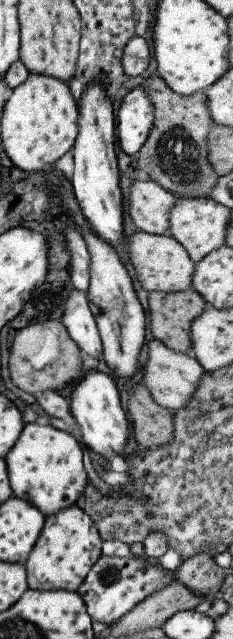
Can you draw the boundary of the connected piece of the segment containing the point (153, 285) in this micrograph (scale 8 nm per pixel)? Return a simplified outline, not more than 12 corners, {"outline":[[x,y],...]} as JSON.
{"outline":[[136,231],[128,255],[147,292],[185,290],[195,264],[168,233]]}

